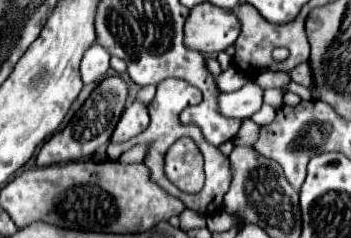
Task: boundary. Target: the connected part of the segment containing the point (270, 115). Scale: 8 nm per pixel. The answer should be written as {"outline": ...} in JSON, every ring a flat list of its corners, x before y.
{"outline":[[263,104,263,106,261,106,261,110,259,110,257,114,253,114,251,118,253,118,259,126,269,124,269,122,275,118,275,108,273,108,273,106,269,106,269,104]]}

